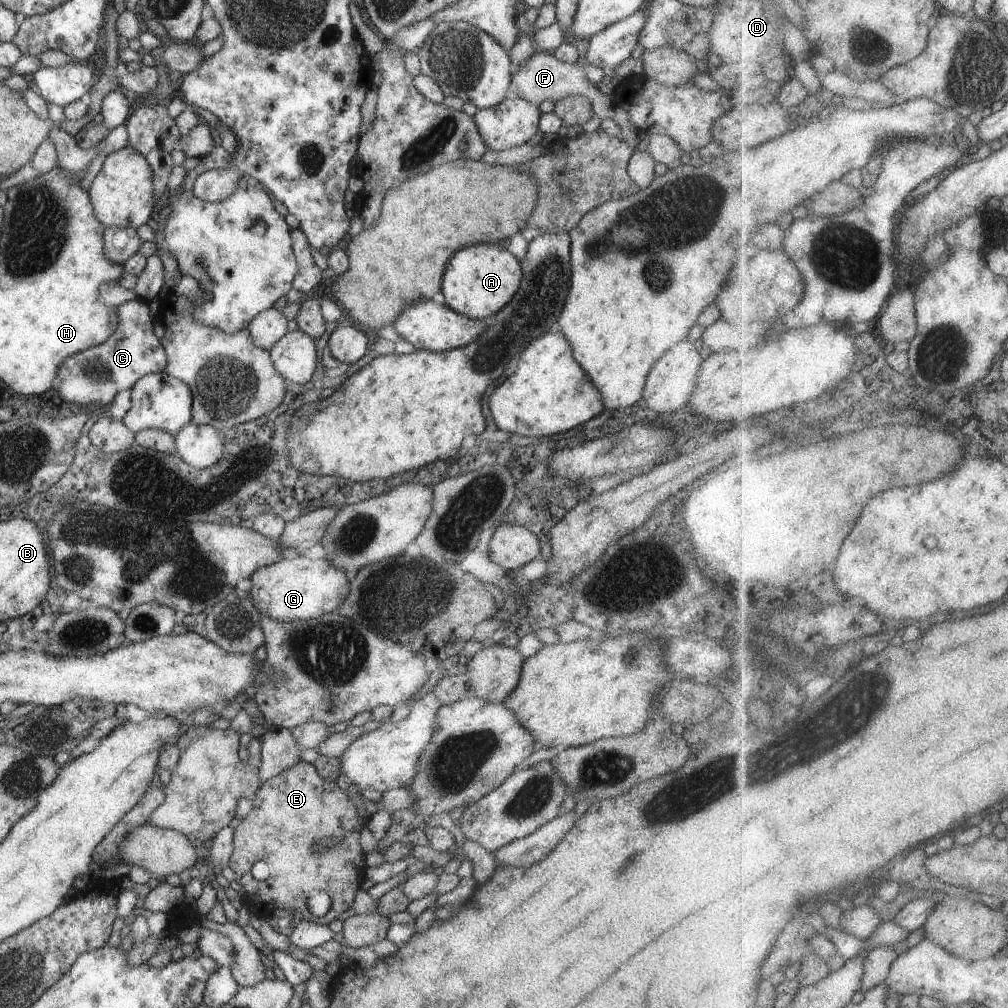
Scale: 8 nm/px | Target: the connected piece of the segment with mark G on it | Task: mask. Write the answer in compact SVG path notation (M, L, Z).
M304 554L288 555L281 561L259 568L250 579L252 586L247 597L252 598L262 615L283 623L317 619L323 614L332 613L350 590L348 576L342 569L326 558L310 559Z

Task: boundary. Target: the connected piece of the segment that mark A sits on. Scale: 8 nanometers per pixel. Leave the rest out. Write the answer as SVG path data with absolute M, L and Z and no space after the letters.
M475 243L457 250L448 261L441 280L445 304L458 314L486 321L506 306L520 286L521 264L500 243Z

